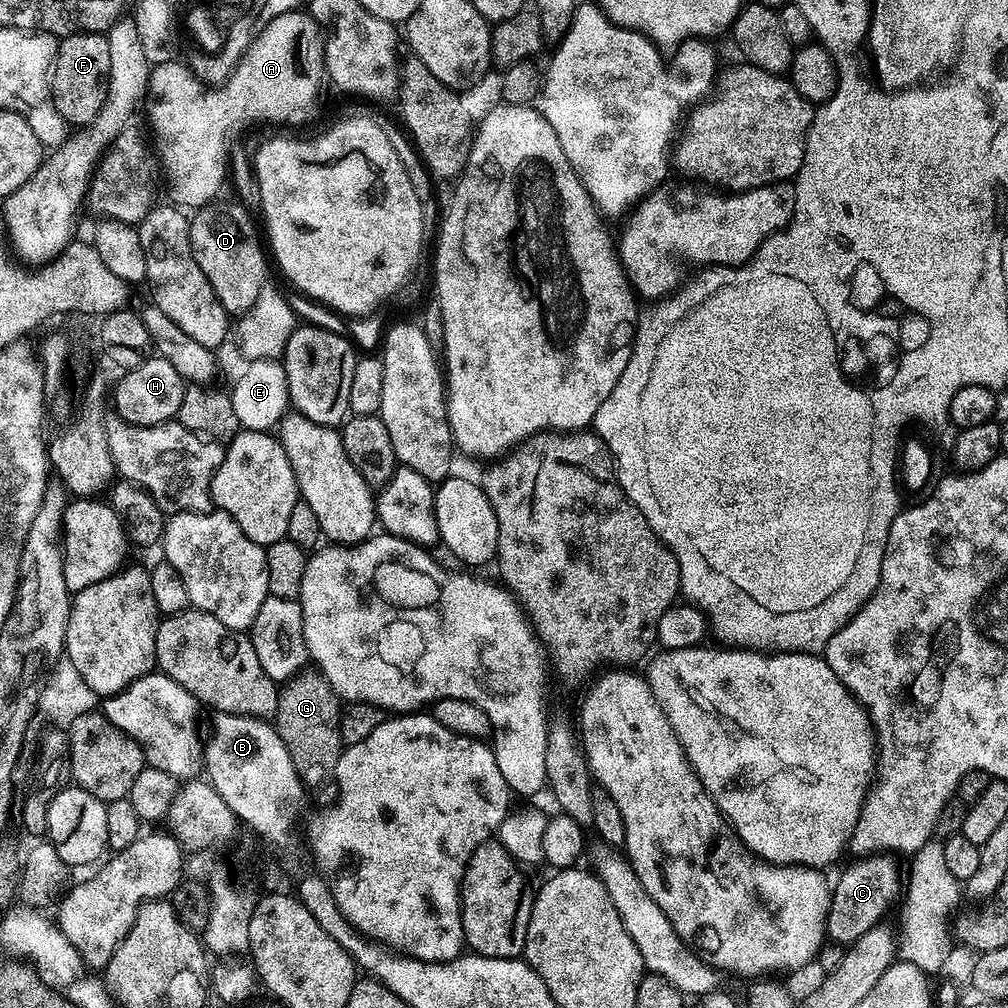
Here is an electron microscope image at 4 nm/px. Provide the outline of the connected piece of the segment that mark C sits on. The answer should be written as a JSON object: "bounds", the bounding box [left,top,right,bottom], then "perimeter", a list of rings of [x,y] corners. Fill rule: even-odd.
{"bounds":[826,854,902,946],"perimeter":[[[892,854],[861,855],[834,880],[826,933],[829,941],[845,946],[853,944],[866,934],[866,930],[877,927],[883,921],[880,919],[887,914],[892,903],[897,903],[902,892],[902,868],[896,865],[895,859],[897,857]]]}

